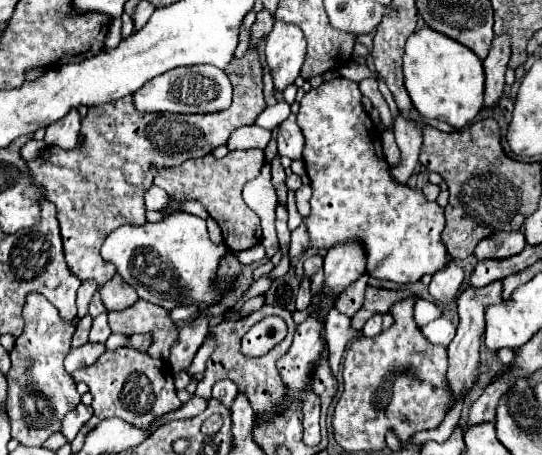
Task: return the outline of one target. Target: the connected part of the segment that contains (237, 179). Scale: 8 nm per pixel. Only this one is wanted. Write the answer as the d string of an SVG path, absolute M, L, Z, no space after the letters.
M253 148L253 150L229 152L221 160L215 158L213 154L207 154L205 158L191 158L183 162L181 166L165 168L155 176L155 184L163 188L169 194L169 198L173 198L173 206L167 206L165 210L161 210L161 214L167 216L177 210L177 202L185 202L185 198L193 198L201 202L207 214L219 224L219 228L223 230L223 240L229 250L233 252L247 250L259 244L261 238L255 234L261 228L261 222L259 222L259 216L245 204L243 186L261 174L263 164L265 164L263 150Z

